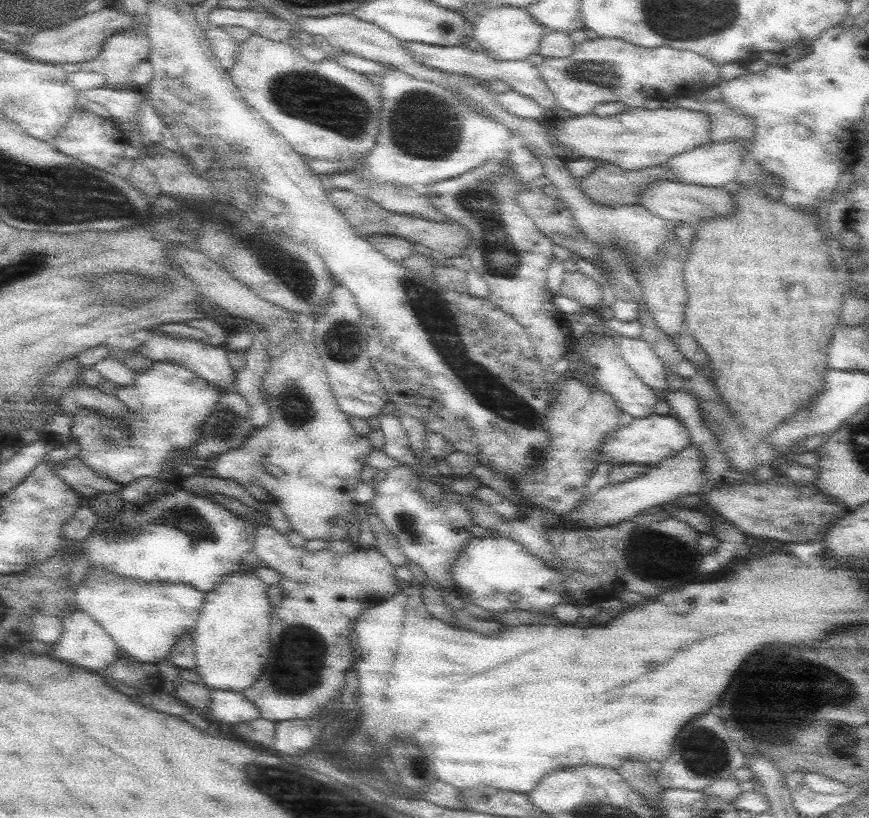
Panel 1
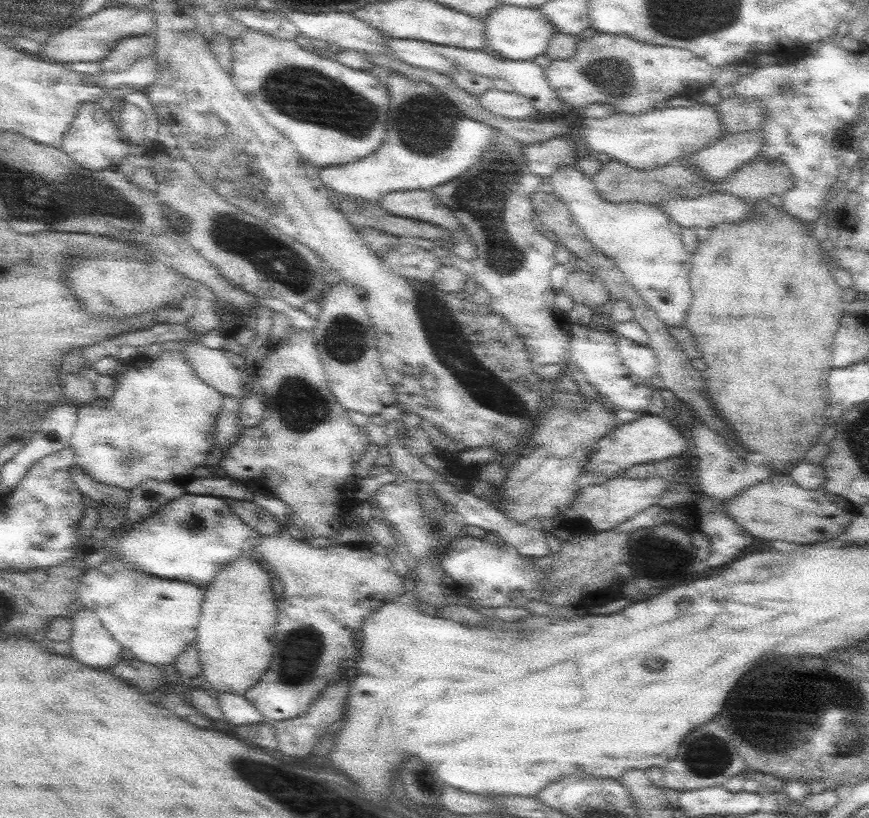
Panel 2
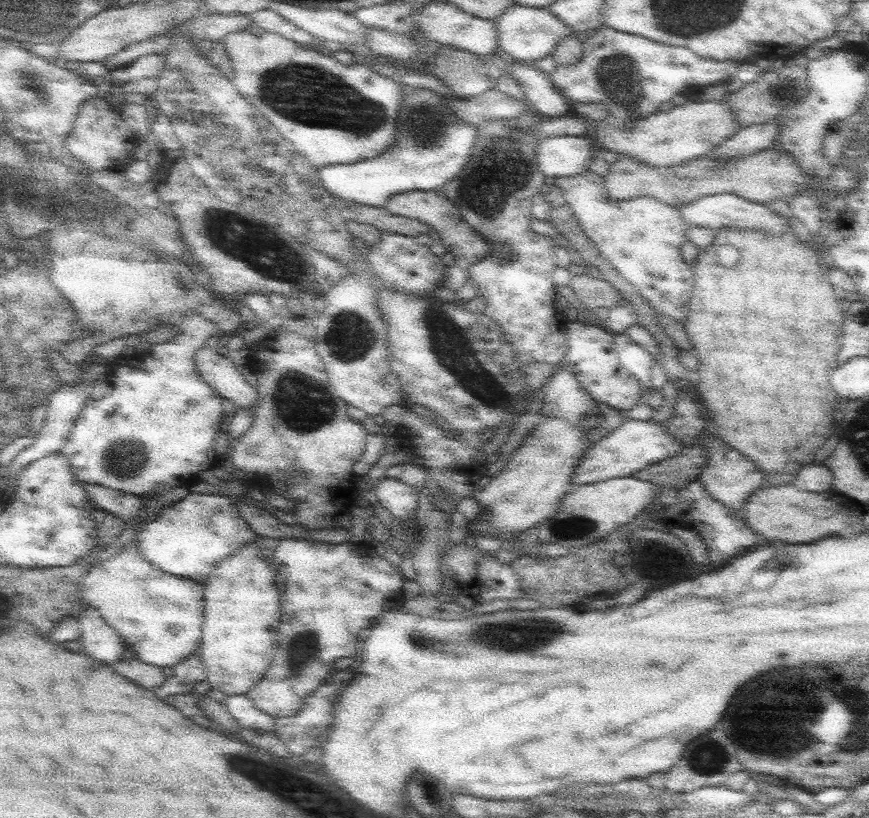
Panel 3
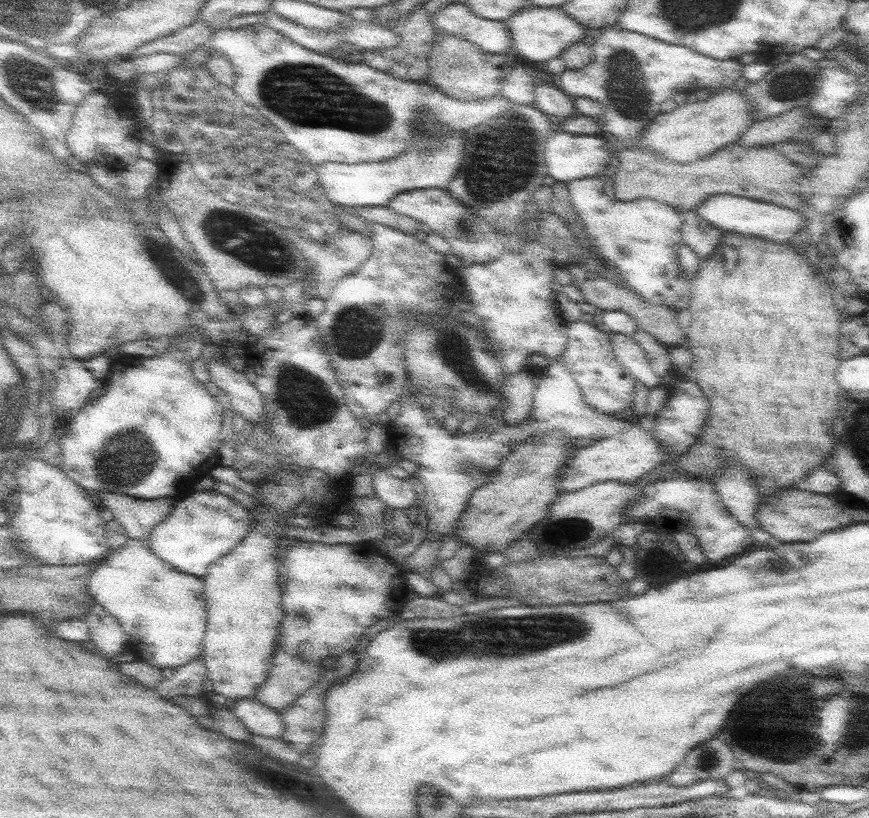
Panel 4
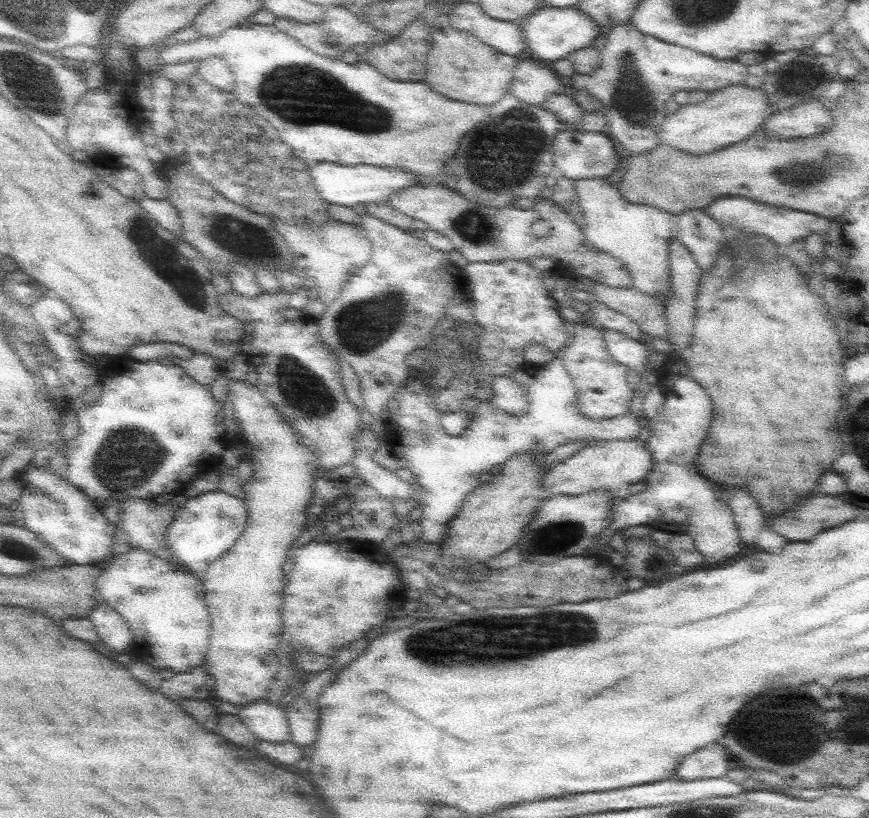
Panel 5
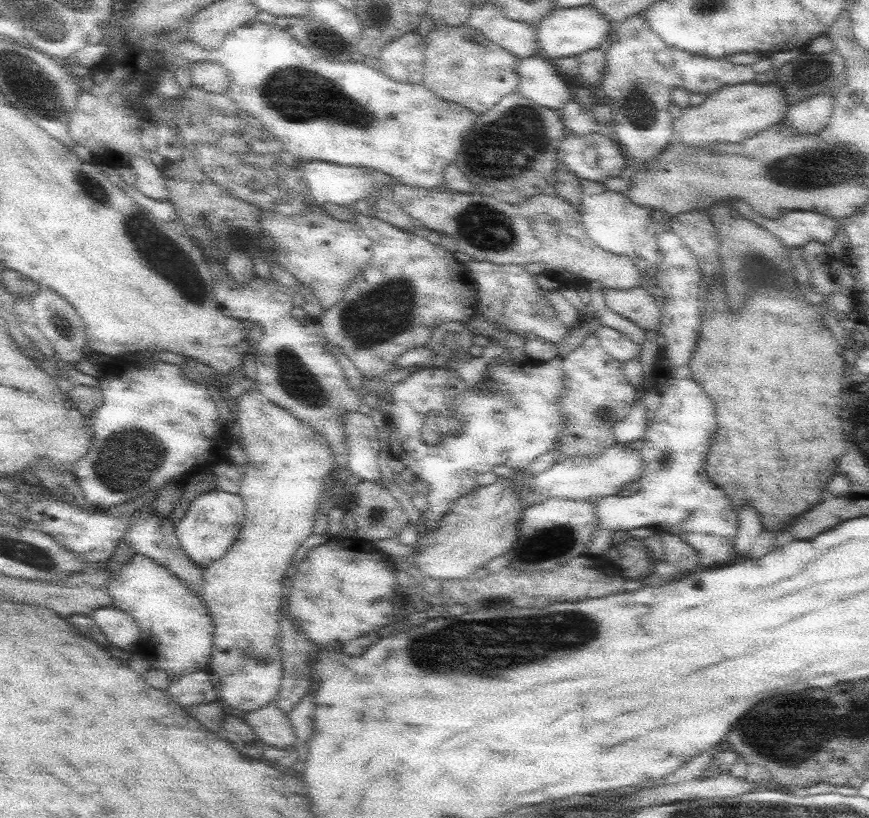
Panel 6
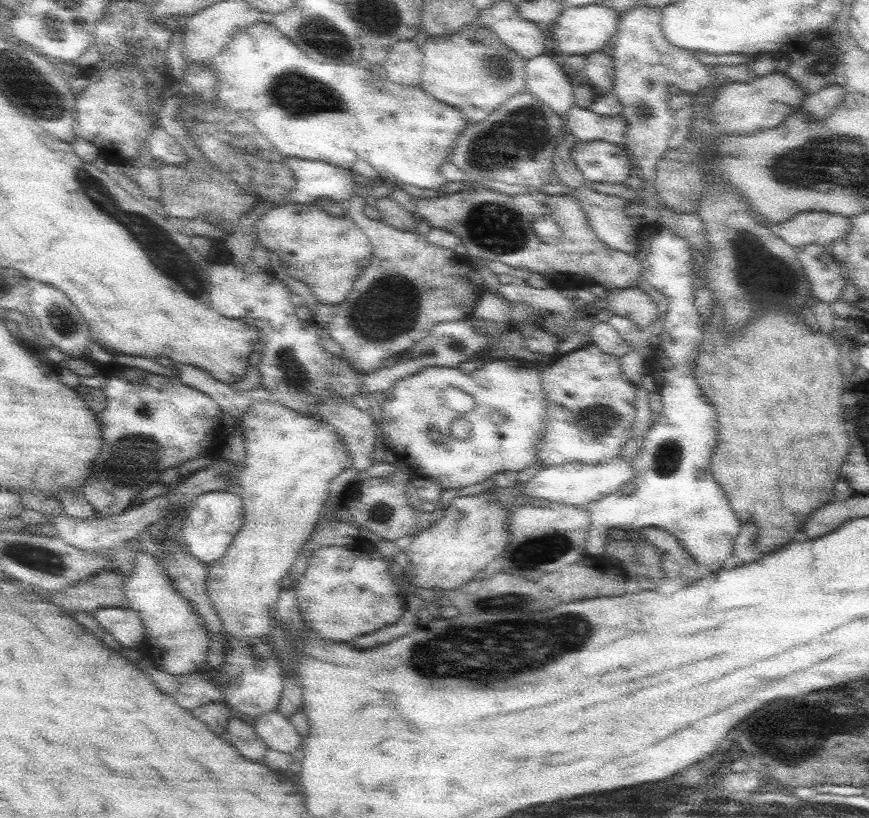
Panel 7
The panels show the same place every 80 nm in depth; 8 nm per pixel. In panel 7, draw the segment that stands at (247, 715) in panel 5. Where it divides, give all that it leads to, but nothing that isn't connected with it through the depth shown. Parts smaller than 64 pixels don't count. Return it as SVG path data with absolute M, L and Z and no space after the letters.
M275 710L270 714L252 720L256 732L265 740L268 749L272 748L288 754L300 754L302 738L294 723Z

